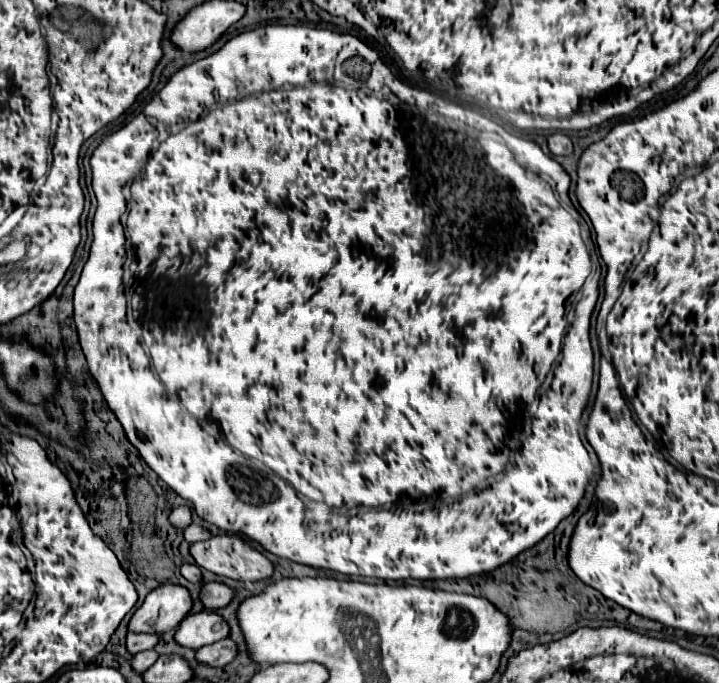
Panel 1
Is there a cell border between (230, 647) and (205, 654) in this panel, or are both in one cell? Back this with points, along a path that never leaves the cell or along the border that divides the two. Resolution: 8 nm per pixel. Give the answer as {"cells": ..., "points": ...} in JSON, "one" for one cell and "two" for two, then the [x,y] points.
{"cells":"one","points":[[227,643]]}

